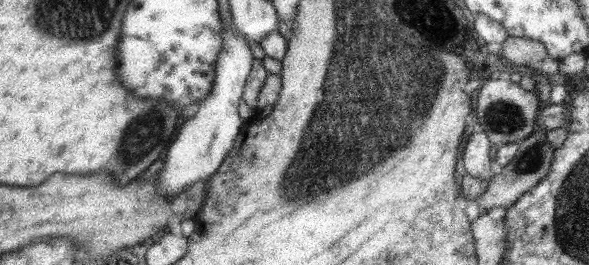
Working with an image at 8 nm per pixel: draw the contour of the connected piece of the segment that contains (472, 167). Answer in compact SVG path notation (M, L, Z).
M476 131L463 146L463 167L467 174L484 181L493 179L497 166L489 158L490 140L483 131Z

